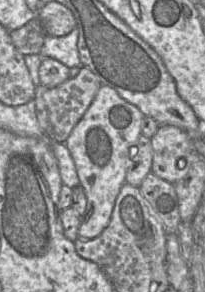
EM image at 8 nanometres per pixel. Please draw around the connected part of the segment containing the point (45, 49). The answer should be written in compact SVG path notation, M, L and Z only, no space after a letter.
M76 27L63 37L46 36L39 53L40 57L56 59L68 68L84 67L79 58L78 35Z

